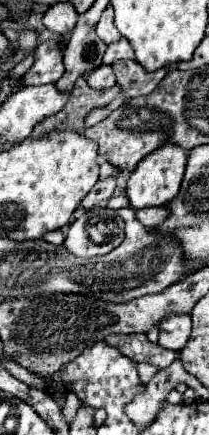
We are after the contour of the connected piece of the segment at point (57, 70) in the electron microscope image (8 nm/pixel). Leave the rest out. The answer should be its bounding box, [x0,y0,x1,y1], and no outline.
[20,41,64,85]

